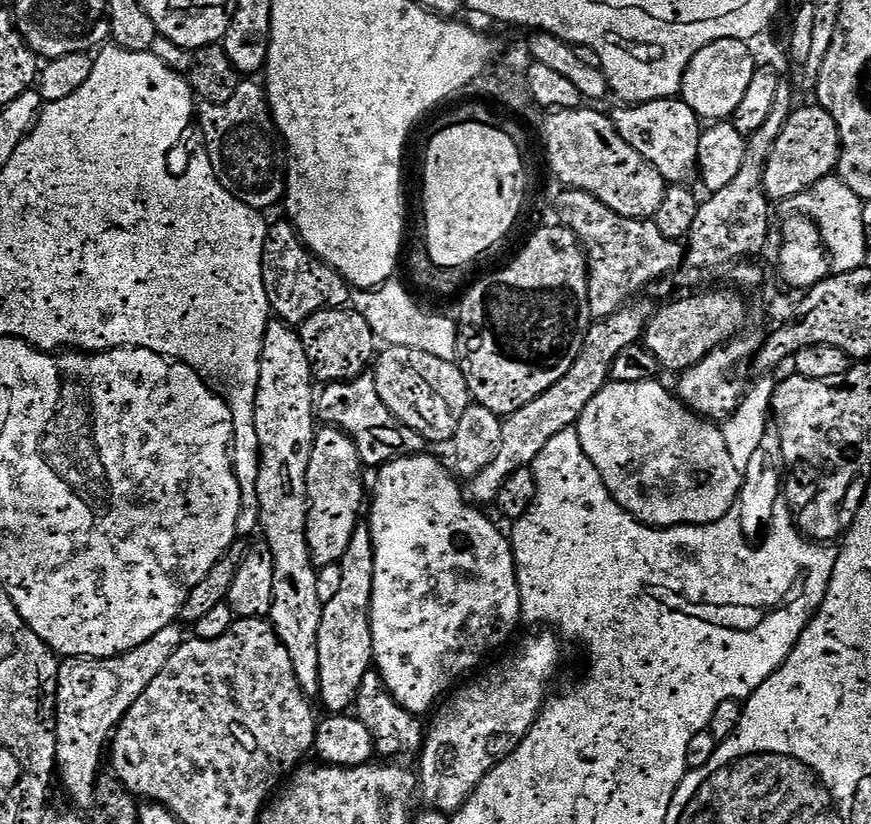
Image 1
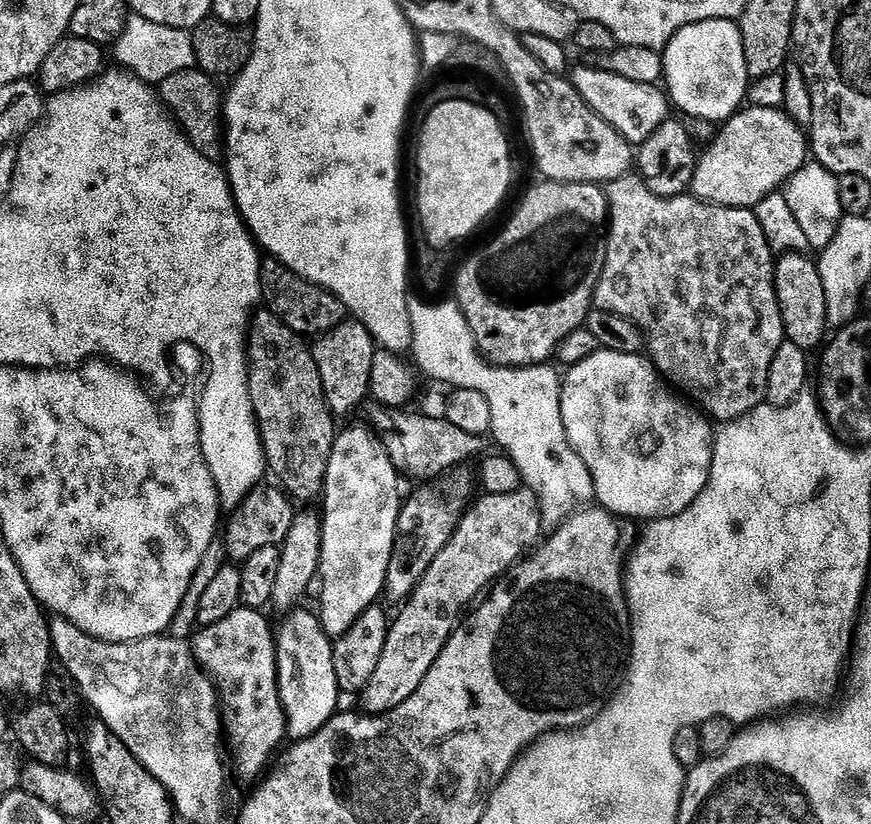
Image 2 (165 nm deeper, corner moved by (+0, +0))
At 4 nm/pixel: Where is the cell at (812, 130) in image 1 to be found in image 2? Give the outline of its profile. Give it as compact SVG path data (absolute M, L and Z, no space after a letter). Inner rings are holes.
M745 107L719 129L714 142L697 159L691 195L727 208L751 208L768 195L783 189L810 160L810 140L802 129L779 108Z

